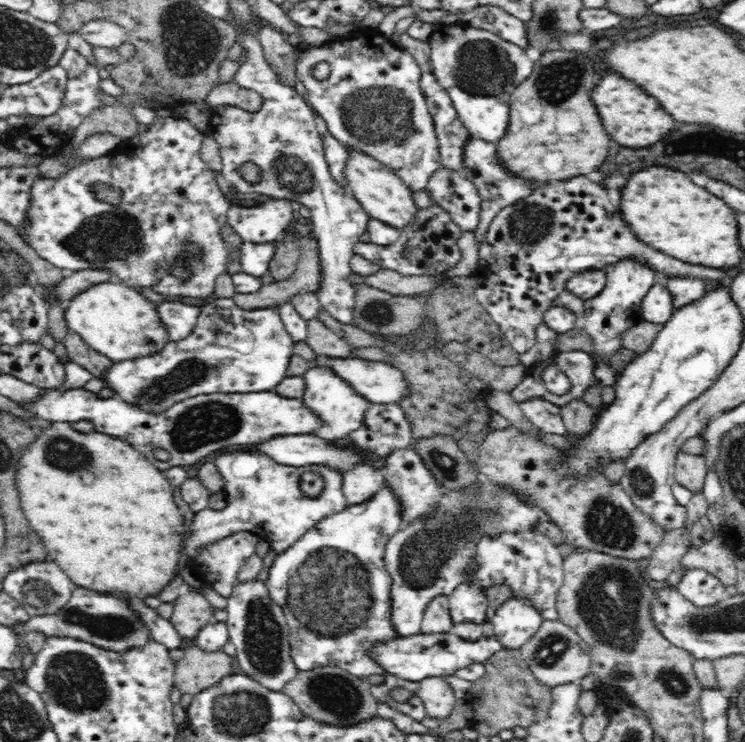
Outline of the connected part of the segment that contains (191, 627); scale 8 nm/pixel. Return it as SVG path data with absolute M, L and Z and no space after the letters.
M191 590L174 600L174 612L169 620L181 637L193 638L214 621L214 610L204 595Z

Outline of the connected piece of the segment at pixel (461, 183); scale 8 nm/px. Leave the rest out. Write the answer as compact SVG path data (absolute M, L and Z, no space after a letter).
M440 166L428 180L425 190L435 204L449 212L451 219L462 232L476 230L480 222L480 193L476 190L476 185L466 178L465 171L456 172Z

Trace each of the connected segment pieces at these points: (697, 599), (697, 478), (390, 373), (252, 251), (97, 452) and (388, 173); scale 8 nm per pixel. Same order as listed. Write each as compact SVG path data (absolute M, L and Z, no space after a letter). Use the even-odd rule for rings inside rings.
M703 568L687 569L677 591L696 607L710 607L727 598L726 585Z
M678 452L675 460L675 480L677 484L697 494L703 492L708 469L703 455Z
M319 356L313 360L312 365L317 368L325 368L336 374L337 378L344 379L348 386L352 387L361 398L368 399L371 403L394 404L400 400L400 396L408 396L409 390L401 372L396 370L388 362L367 361L366 359L352 357Z
M243 241L239 259L243 273L261 279L269 270L274 252L276 252L276 241L262 244Z
M67 422L52 423L50 428L28 446L19 462L16 476L17 492L22 510L48 548L48 558L56 562L74 584L104 592L128 588L136 596L156 596L176 576L182 538L187 531L184 516L172 500L170 482L160 474L147 456L128 441L104 433L82 434L70 428Z
M350 149L348 153L349 158L344 169L345 186L348 186L351 194L364 207L369 218L378 219L399 230L412 224L416 220L418 208L416 208L413 192L408 185L391 168L384 166L375 157L359 152L358 149Z

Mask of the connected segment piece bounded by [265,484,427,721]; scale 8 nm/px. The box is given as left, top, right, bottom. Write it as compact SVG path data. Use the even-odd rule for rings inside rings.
M385 484L383 490L376 492L372 499L363 504L350 505L343 512L323 518L292 548L282 554L277 553L275 561L269 567L265 584L268 596L282 608L286 616L289 625L289 658L298 670L307 671L324 666L342 668L362 680L370 681L370 692L377 703L387 704L390 708L421 721L427 714L422 699L417 695L420 683L388 674L367 654L367 648L372 643L399 637L389 624L392 577L385 570L384 552L389 540L402 527L400 507L393 492ZM397 686L406 688L414 695L404 703L395 701L388 695L388 691Z

